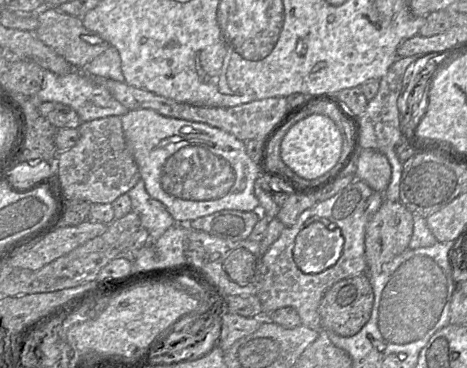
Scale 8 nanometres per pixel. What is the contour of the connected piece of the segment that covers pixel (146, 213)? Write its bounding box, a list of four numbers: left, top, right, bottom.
[127,178,176,239]

